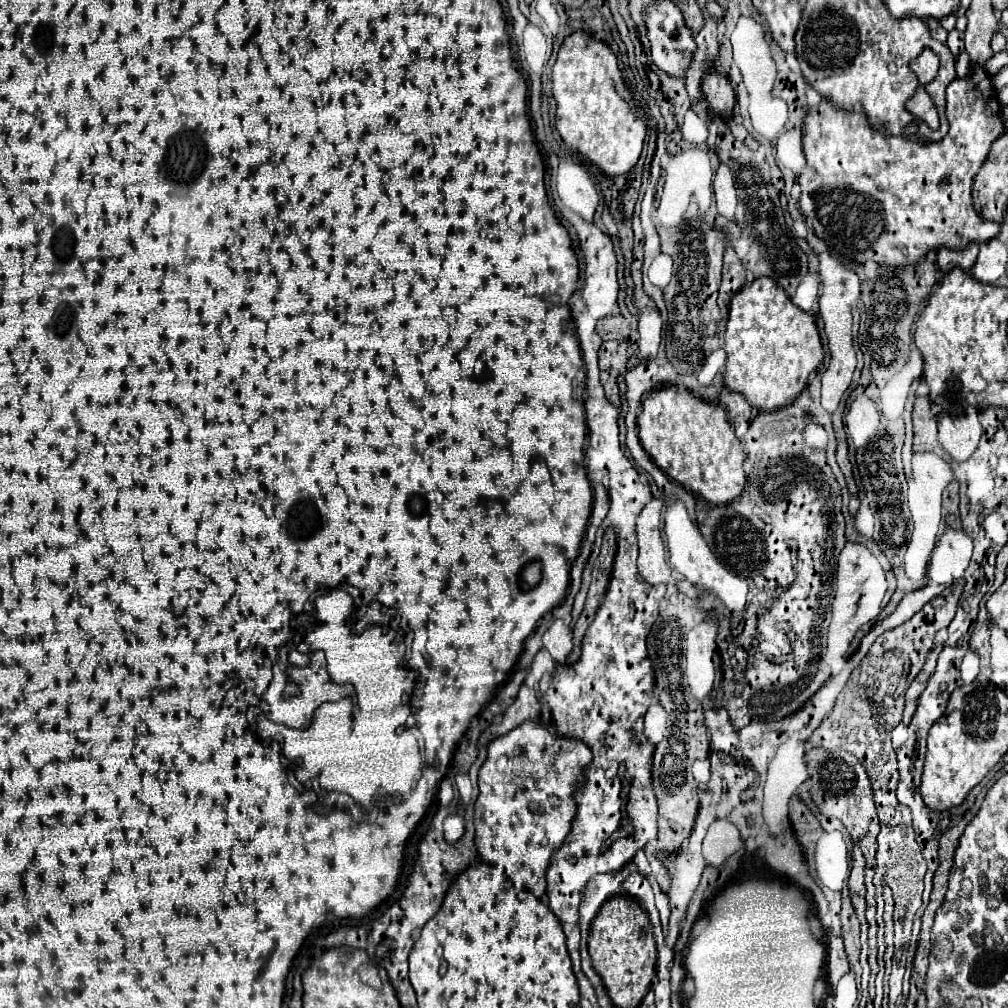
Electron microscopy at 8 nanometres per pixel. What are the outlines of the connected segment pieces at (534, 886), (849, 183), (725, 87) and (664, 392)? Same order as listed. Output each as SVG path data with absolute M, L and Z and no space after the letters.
M525 721L521 723L519 727L515 727L513 731L509 731L507 735L503 737L497 737L489 743L489 753L487 753L487 761L483 763L483 767L479 769L479 797L475 801L475 845L477 845L477 851L479 851L479 857L493 865L493 867L501 867L509 879L509 883L513 885L515 891L531 891L531 895L535 897L543 897L546 892L546 871L549 867L549 859L551 859L551 853L553 849L561 847L561 843L565 841L569 829L571 829L571 821L573 821L573 815L575 815L575 801L573 801L573 791L577 789L577 783L583 781L583 765L587 765L591 761L591 749L583 743L583 741L577 741L577 739L563 739L559 735L555 735L553 727L545 727L545 723L535 723L535 721Z
M973 65L965 77L957 77L951 83L951 93L947 93L947 119L949 133L941 141L909 141L875 131L863 109L845 111L823 97L817 107L809 107L803 119L807 165L797 177L801 187L801 213L811 223L815 235L827 243L829 251L837 255L841 263L855 261L863 265L875 261L893 267L911 265L923 259L931 249L965 249L973 241L987 243L999 233L1001 223L985 221L975 213L971 203L973 177L981 169L991 143L1005 131L997 93L983 65Z
M711 67L711 71L707 71L707 79L703 79L703 83L701 83L701 91L713 113L725 115L725 117L729 117L733 113L733 107L737 101L735 101L735 91L733 91L727 75L723 75Z
M677 385L657 387L645 395L637 423L639 423L639 439L643 443L643 449L663 469L663 473L669 475L675 483L683 485L695 495L701 495L705 501L713 505L731 503L741 495L747 481L747 475L743 469L745 451L741 441L735 437L731 423L727 421L725 409L719 403L709 403L705 399L699 399L687 389L679 391Z

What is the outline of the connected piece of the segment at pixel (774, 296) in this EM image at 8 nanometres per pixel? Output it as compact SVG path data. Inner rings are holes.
M755 279L735 293L729 303L723 349L727 353L725 387L743 393L761 411L775 411L791 403L825 357L813 315L795 307L771 279Z

